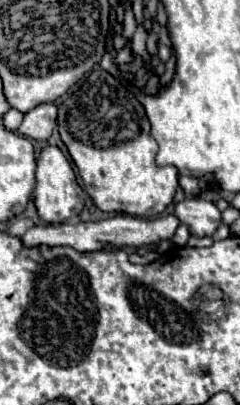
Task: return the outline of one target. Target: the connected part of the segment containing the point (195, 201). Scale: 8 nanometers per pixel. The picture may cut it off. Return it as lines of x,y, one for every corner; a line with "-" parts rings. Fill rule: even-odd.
186,198
178,202
174,214
180,218
180,222
188,224
190,234
196,236
212,236
222,222
218,206
202,198

